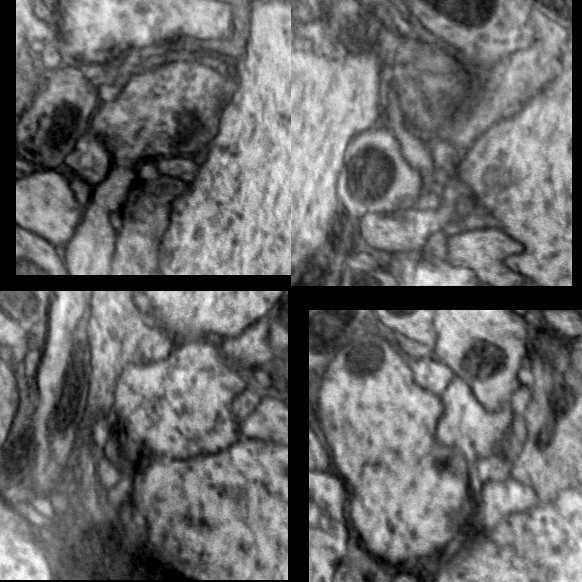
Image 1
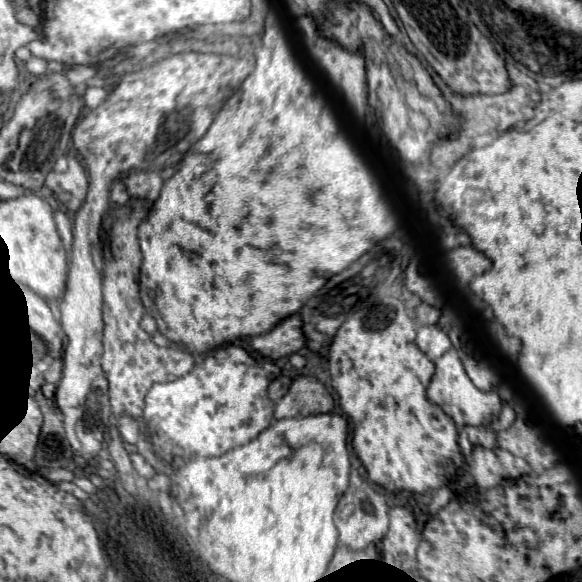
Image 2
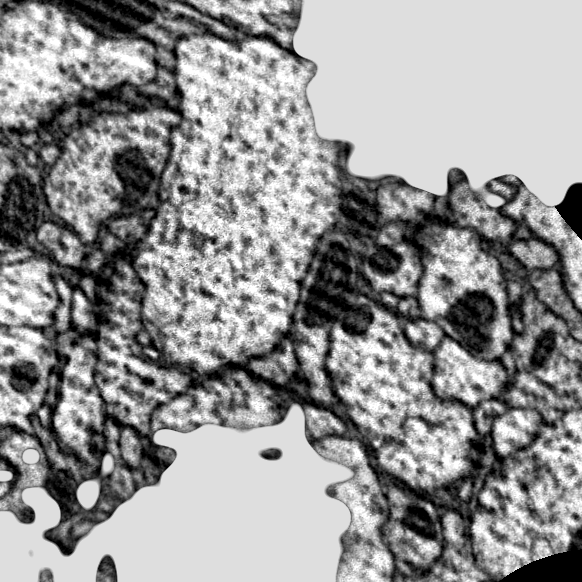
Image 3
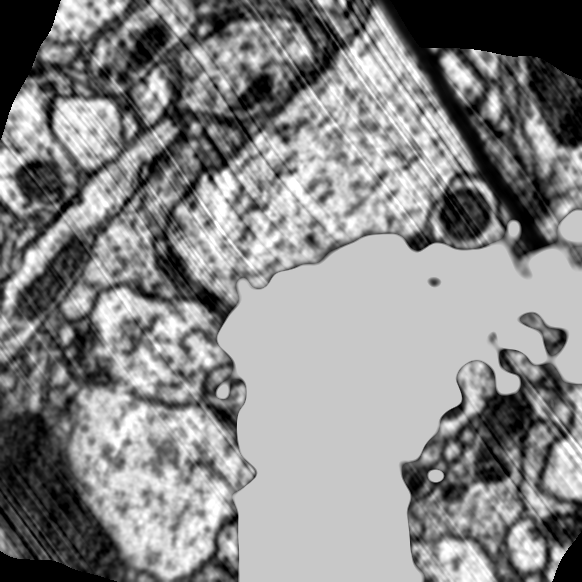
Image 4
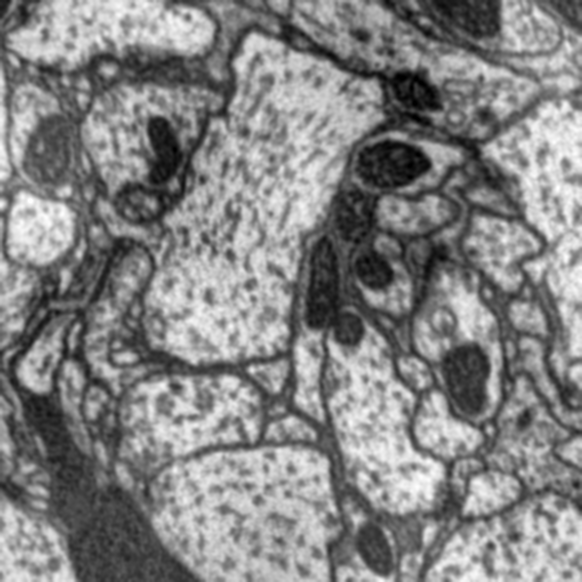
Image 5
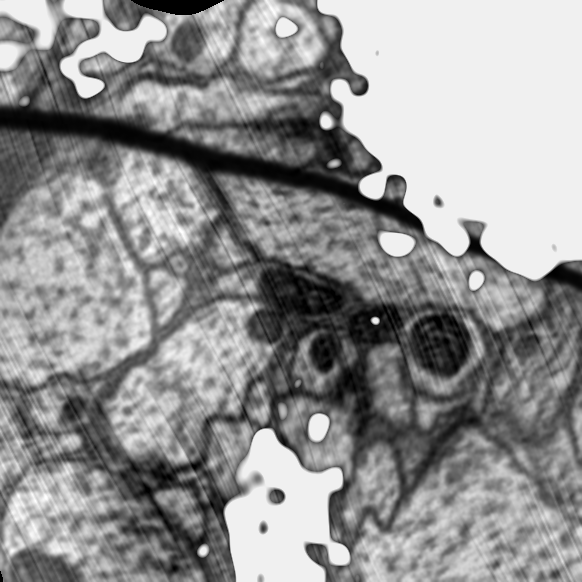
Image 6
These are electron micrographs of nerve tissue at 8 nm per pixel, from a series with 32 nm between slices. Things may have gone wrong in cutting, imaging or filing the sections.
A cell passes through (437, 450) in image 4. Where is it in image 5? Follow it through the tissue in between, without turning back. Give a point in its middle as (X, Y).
(438, 430)

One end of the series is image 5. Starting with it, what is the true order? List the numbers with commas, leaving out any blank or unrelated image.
5, 3, 6, 2, 1, 4

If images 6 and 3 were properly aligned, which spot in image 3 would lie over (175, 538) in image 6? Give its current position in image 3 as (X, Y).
(539, 436)

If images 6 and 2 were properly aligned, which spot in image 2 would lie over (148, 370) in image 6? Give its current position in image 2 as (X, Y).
(362, 427)

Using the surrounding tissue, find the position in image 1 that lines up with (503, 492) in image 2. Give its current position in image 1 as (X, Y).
(510, 529)

